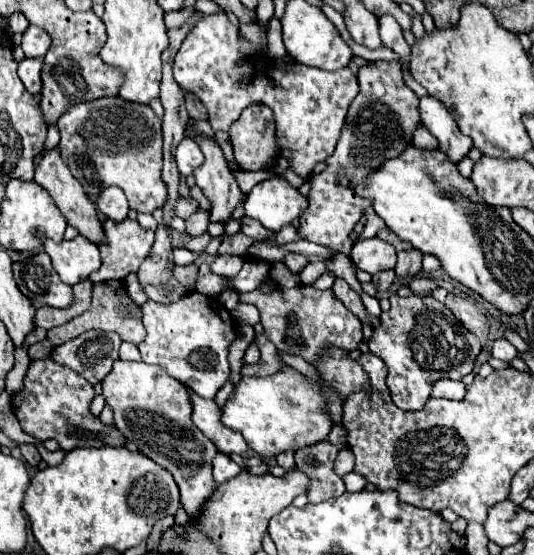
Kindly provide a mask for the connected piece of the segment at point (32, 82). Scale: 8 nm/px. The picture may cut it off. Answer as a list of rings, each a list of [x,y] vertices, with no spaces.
[[[24,59],[18,63],[18,75],[20,75],[26,91],[32,95],[38,95],[42,89],[40,69],[42,69],[42,59]]]

